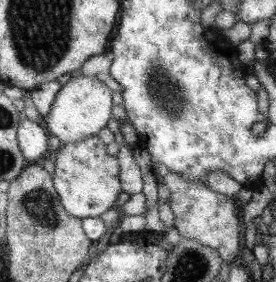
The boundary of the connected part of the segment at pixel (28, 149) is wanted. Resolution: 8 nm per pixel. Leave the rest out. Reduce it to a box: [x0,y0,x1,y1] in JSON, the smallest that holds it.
[17,119,50,164]

